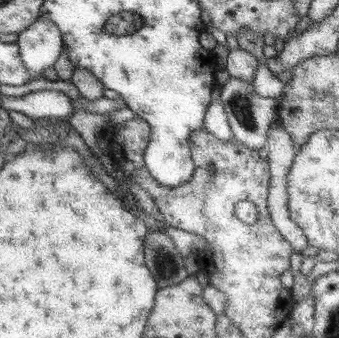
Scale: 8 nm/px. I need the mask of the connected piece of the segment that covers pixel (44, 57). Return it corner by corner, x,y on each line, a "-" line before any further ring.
37,16
36,21
32,25
19,33
17,44
20,48
20,57
22,58
24,67
33,79
42,77
45,69
53,67
54,62
60,57
63,39
62,32
59,27
47,17

